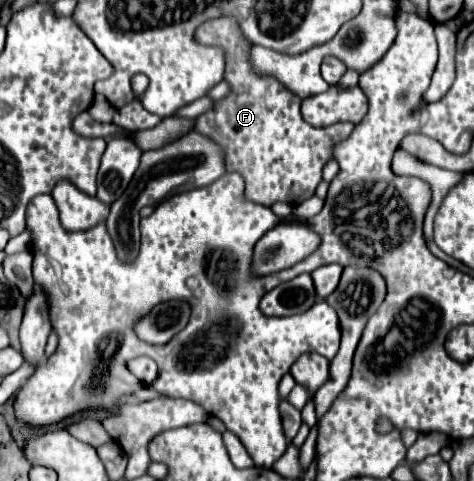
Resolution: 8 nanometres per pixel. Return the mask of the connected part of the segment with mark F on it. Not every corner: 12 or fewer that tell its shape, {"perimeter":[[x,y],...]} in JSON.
{"perimeter":[[235,20],[199,26],[231,94],[197,118],[245,198],[297,206],[353,124],[313,128],[301,98],[257,78]]}

